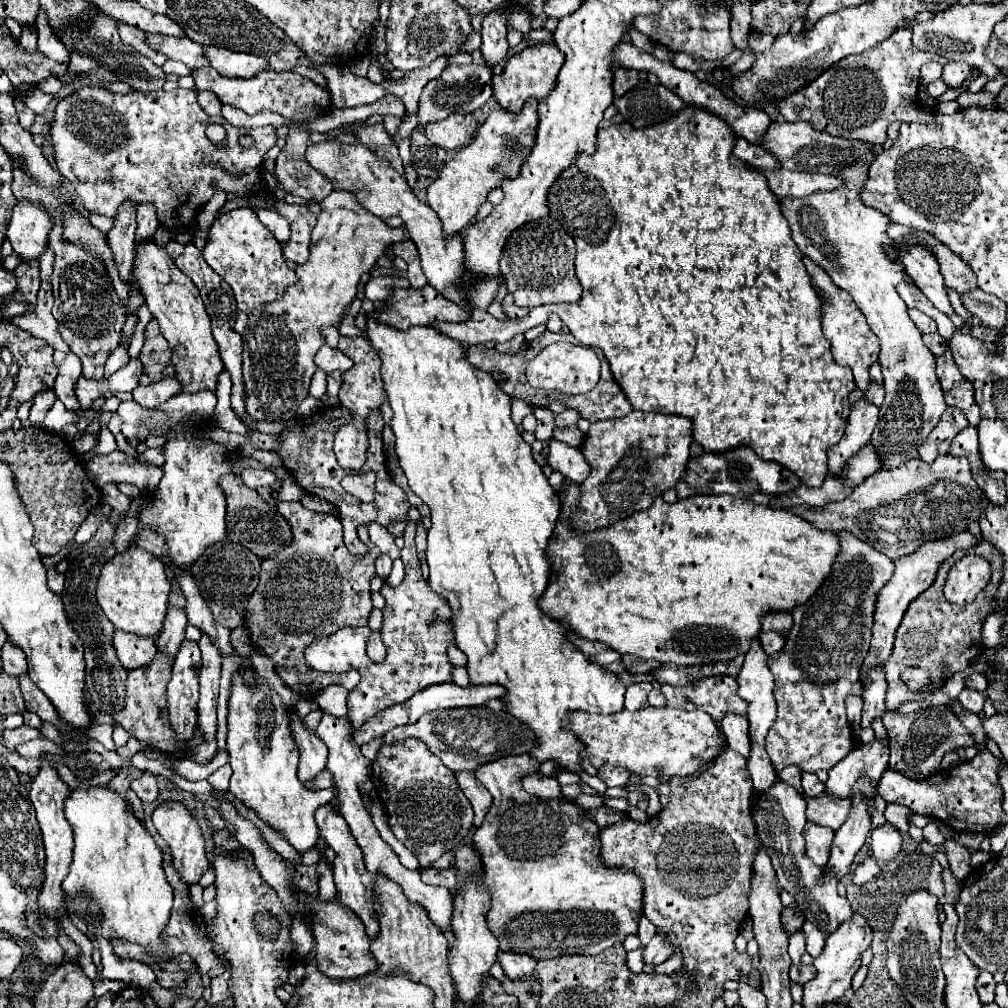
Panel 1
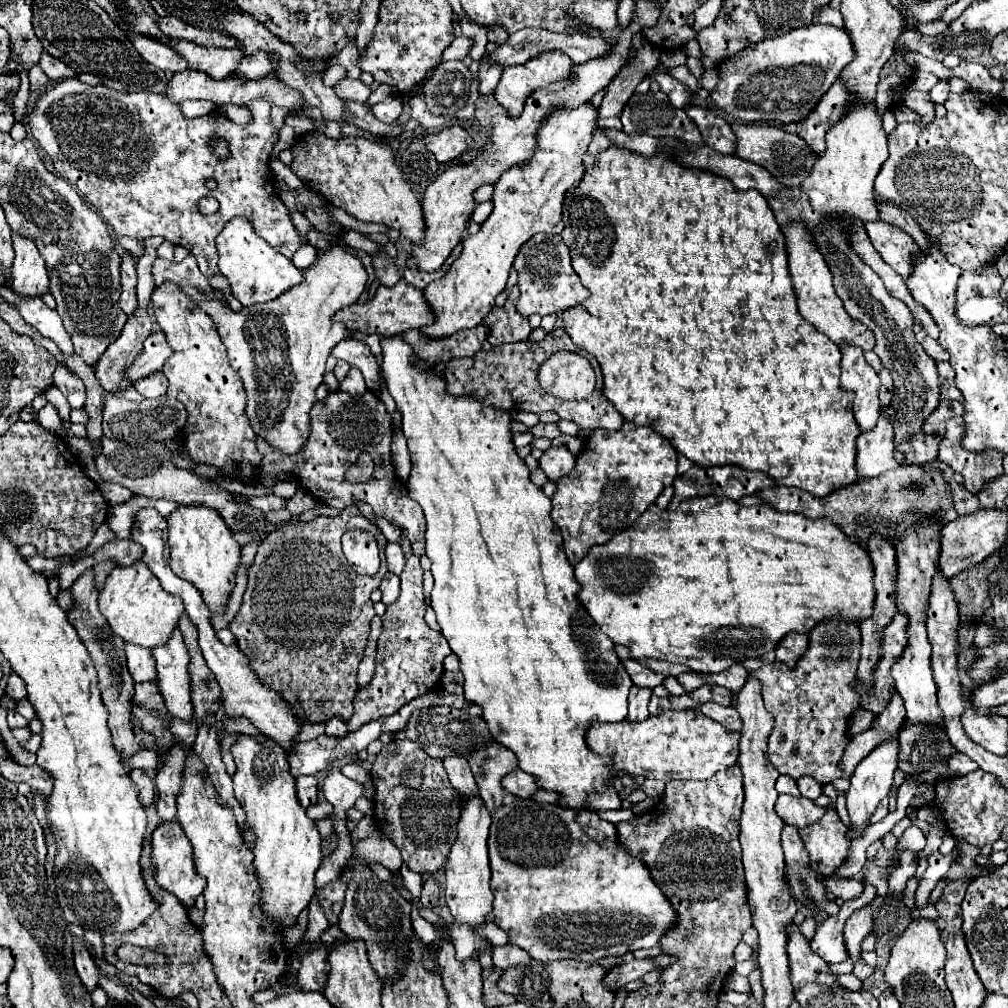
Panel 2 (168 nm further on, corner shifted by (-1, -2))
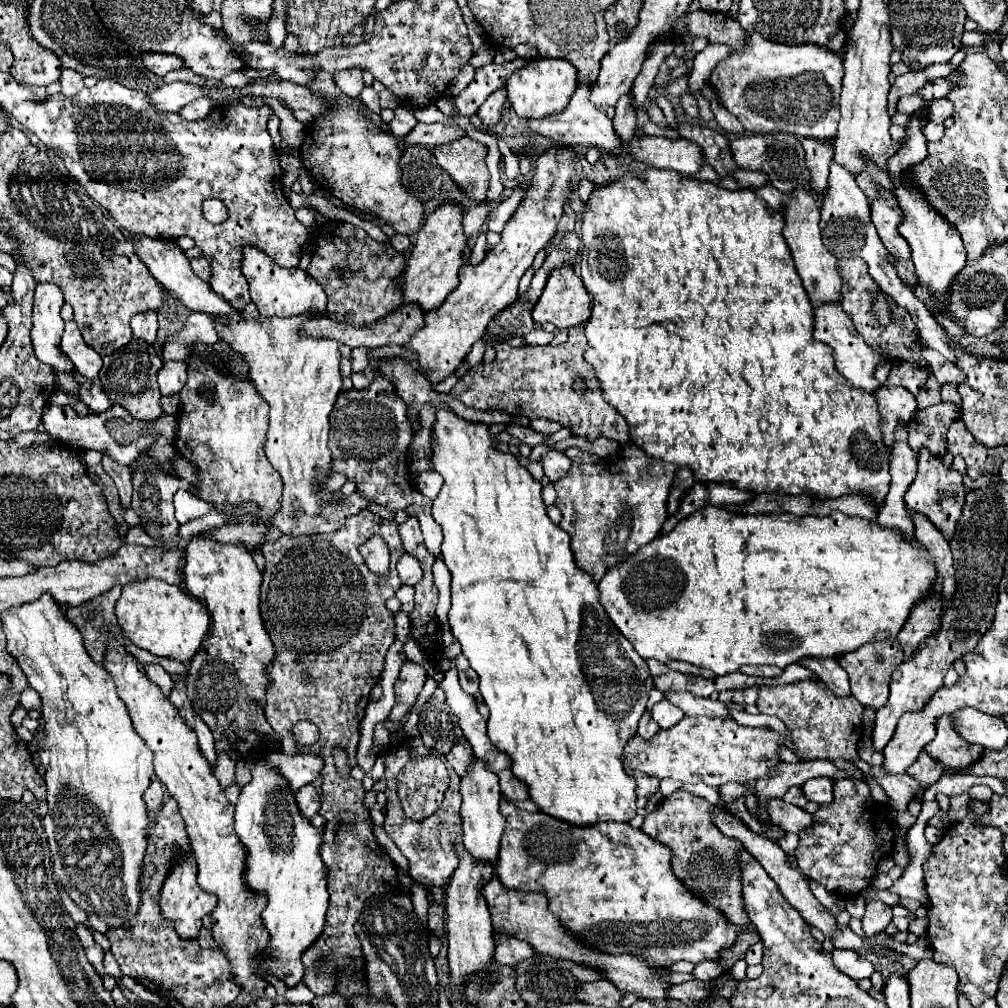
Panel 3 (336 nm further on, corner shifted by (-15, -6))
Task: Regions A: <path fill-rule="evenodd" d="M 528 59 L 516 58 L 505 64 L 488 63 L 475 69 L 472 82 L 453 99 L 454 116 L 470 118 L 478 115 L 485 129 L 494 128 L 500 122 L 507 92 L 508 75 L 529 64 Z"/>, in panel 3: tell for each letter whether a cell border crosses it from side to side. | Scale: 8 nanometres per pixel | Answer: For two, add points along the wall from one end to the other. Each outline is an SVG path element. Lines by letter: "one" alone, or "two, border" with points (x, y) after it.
A: two, border (504, 87), (501, 86), (494, 91), (479, 106), (477, 114)

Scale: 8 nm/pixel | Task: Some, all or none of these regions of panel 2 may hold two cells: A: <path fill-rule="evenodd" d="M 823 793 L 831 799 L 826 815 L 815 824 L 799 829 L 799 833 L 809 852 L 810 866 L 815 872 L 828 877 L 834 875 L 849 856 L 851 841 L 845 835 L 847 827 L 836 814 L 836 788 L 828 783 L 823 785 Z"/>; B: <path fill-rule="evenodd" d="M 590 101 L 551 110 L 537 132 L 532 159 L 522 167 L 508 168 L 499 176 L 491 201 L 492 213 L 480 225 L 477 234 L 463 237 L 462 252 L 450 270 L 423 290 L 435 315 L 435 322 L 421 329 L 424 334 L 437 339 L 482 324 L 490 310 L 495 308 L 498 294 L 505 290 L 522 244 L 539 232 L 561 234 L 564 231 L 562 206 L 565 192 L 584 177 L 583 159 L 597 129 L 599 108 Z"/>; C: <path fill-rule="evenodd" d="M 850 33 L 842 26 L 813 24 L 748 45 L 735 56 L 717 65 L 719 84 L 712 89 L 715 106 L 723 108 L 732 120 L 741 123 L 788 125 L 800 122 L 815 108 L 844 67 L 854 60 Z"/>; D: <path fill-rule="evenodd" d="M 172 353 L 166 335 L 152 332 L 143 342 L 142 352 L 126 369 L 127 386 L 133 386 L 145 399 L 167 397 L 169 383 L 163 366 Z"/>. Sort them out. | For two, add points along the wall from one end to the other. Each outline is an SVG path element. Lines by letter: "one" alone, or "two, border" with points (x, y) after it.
A: one
B: one
C: one
D: two, border (162, 371), (159, 370), (146, 375), (132, 385)

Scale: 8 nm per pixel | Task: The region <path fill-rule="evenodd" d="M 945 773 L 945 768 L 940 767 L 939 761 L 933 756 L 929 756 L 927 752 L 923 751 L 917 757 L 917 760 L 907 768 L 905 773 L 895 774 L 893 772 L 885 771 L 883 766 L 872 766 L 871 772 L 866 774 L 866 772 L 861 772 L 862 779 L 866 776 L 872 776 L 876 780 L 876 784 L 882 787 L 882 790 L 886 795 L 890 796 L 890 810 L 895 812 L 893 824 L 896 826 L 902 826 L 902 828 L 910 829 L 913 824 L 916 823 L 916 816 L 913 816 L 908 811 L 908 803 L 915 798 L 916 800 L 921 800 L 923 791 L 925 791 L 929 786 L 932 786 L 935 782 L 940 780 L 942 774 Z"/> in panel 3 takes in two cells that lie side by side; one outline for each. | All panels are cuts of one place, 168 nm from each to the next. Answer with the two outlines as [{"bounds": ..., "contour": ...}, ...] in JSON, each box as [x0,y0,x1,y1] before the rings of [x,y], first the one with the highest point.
[{"bounds":[905,751,945,800],"contour":[[[925,751],[919,754],[917,760],[905,771],[905,774],[912,776],[912,779],[916,780],[920,786],[913,798],[921,800],[923,791],[938,782],[944,773],[945,768],[940,767],[940,763],[935,757],[929,756]]]},{"bounds":[861,766,920,829],"contour":[[[872,766],[869,774],[861,772],[861,775],[862,779],[871,775],[876,780],[876,784],[882,787],[886,795],[890,796],[890,810],[896,813],[894,825],[910,829],[916,823],[916,816],[908,811],[908,803],[913,800],[920,786],[916,780],[912,779],[912,776],[885,771],[883,766]]]}]

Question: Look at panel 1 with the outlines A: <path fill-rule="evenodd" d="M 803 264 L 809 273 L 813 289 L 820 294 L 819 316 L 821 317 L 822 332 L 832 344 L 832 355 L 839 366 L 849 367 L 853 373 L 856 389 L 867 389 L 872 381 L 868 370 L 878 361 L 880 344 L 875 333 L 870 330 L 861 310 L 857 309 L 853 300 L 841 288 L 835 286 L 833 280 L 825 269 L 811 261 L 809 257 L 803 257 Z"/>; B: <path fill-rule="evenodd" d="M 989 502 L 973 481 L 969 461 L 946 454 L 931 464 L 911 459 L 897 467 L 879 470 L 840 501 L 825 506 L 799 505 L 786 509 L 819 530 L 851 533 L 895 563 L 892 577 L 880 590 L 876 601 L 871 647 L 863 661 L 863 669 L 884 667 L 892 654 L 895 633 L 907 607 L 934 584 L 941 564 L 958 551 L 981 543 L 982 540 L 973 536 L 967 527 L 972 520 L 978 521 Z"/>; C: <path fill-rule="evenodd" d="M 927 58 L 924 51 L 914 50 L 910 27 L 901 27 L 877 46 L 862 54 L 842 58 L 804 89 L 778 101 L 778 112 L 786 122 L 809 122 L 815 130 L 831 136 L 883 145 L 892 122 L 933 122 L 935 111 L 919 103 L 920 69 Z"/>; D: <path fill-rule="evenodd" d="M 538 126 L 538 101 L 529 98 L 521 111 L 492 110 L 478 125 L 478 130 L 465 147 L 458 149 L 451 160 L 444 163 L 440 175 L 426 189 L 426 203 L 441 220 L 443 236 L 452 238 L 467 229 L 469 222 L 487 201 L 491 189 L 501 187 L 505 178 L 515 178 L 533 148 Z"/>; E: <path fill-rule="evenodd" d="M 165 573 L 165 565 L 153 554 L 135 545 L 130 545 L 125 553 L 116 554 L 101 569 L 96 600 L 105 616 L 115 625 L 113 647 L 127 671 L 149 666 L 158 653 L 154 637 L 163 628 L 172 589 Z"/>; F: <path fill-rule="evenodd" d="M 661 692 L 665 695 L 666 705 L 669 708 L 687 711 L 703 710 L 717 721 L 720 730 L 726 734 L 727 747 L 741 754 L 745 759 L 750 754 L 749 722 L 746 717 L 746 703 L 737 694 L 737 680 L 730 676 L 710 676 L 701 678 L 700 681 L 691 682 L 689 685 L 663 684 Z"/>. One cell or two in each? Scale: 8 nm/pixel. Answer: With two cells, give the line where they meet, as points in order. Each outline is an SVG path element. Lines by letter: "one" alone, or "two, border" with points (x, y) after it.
A: one
B: two, border (966, 530), (964, 529), (945, 537), (927, 540), (911, 552), (893, 560)
C: one
D: one
E: two, border (116, 629), (135, 633), (140, 637), (153, 638)
F: two, border (745, 715), (728, 711), (720, 719), (720, 724)

